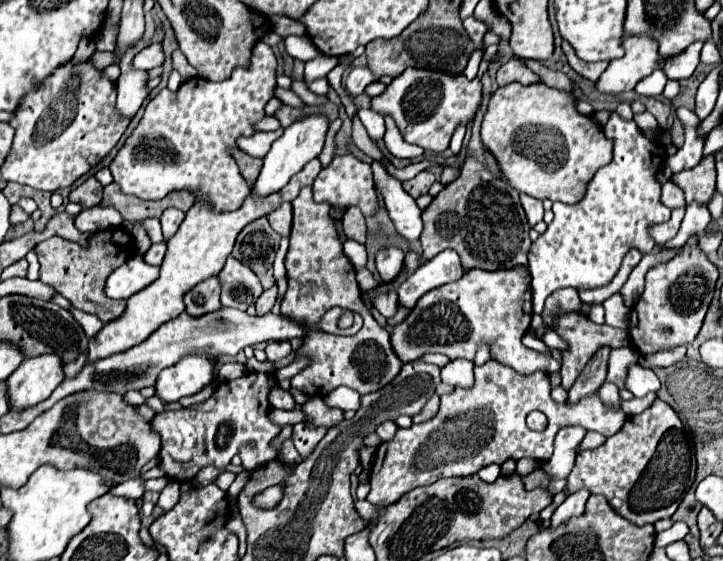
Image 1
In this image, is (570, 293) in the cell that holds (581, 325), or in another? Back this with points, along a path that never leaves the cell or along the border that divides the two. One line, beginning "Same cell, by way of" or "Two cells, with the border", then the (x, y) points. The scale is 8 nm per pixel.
Two cells, with the border (552, 327), (552, 321), (555, 319), (557, 312), (563, 313), (581, 311)

